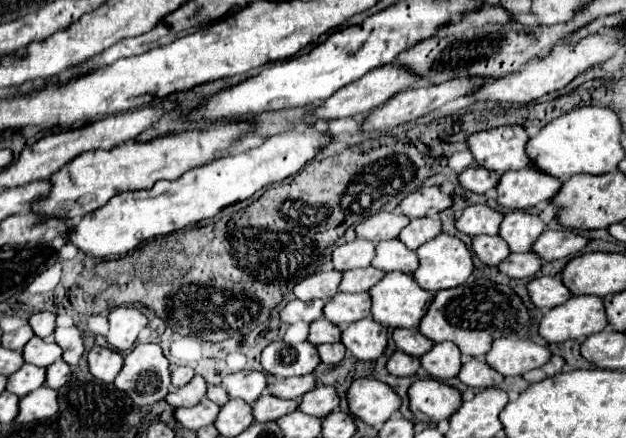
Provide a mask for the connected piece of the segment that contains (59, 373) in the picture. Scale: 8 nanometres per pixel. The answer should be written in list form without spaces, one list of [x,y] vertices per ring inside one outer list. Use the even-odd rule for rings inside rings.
[[[58,360],[46,368],[46,384],[50,388],[60,388],[70,380],[72,366],[68,366],[64,360]]]

